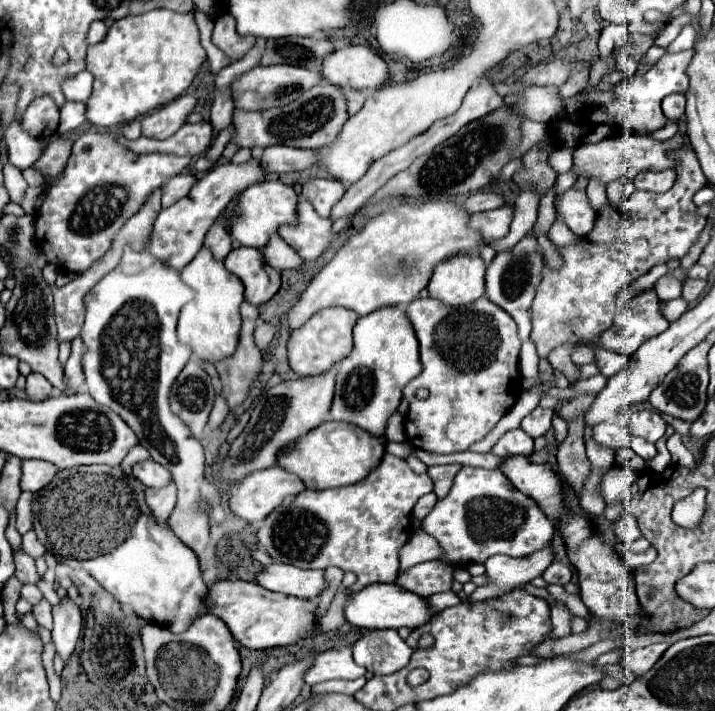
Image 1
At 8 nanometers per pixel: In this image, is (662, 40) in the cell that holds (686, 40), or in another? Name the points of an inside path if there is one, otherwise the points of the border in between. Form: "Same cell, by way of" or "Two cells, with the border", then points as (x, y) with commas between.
Two cells, with the border (667, 48), (678, 38), (682, 28), (690, 24)

